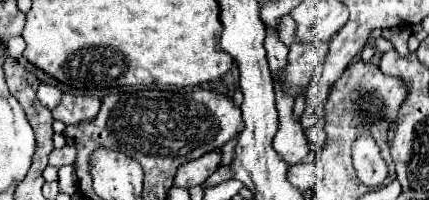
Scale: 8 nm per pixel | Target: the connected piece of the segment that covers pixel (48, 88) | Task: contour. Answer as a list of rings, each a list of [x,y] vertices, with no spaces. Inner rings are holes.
[[[41,83],[39,85],[39,91],[37,91],[37,97],[39,97],[39,101],[43,105],[47,105],[49,109],[53,109],[59,103],[59,99],[61,99],[61,91],[57,87],[53,87],[53,85]]]

